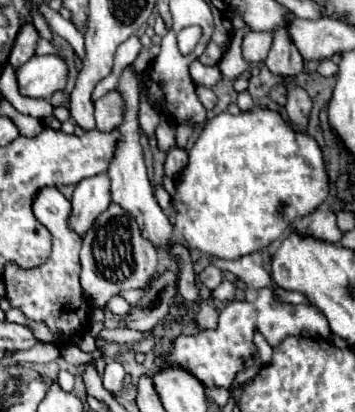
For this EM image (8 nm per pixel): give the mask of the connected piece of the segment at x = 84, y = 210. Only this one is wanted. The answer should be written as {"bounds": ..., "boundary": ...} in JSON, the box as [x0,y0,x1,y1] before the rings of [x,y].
{"bounds":[69,173,111,235],"boundary":[[[105,173],[79,181],[71,197],[69,227],[77,235],[85,235],[85,231],[109,207],[109,203],[111,203],[111,191],[109,191],[109,177]]]}

